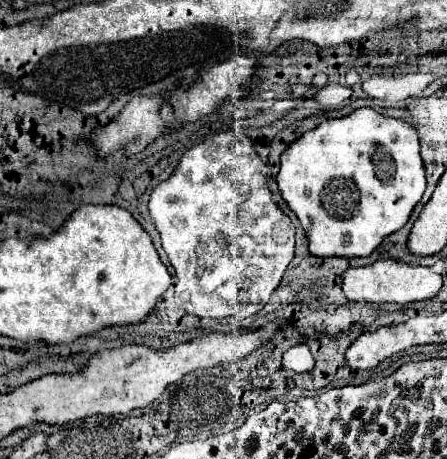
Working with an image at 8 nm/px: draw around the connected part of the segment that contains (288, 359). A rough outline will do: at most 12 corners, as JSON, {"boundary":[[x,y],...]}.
{"boundary":[[305,343],[283,353],[283,369],[307,373],[315,365]]}

